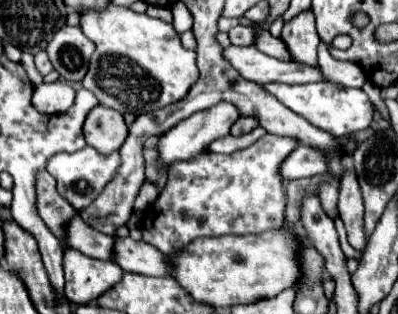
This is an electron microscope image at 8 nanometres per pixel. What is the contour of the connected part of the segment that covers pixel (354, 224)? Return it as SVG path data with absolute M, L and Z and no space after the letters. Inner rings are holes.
M352 168L344 170L344 178L340 178L340 182L338 182L338 192L340 192L338 212L348 230L348 242L352 248L364 250L364 246L366 246L366 238L364 238L364 230L362 230L364 206L362 206L360 186L356 182L356 172Z

